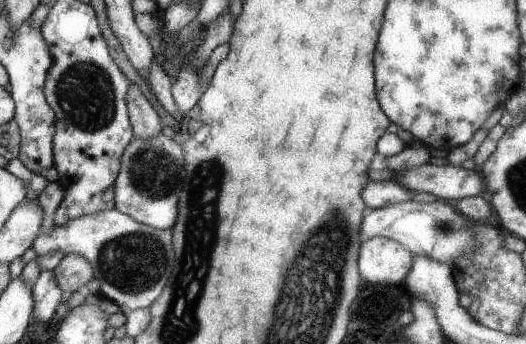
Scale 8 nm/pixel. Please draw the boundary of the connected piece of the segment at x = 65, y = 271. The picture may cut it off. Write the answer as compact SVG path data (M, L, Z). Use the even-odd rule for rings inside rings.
M65 254L53 271L65 296L78 291L94 277L91 264L79 254Z

